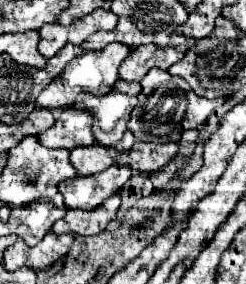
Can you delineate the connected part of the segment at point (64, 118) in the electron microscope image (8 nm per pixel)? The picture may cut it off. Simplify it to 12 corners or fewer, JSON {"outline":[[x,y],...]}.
{"outline":[[67,107],[39,135],[49,149],[93,145],[93,115]]}

